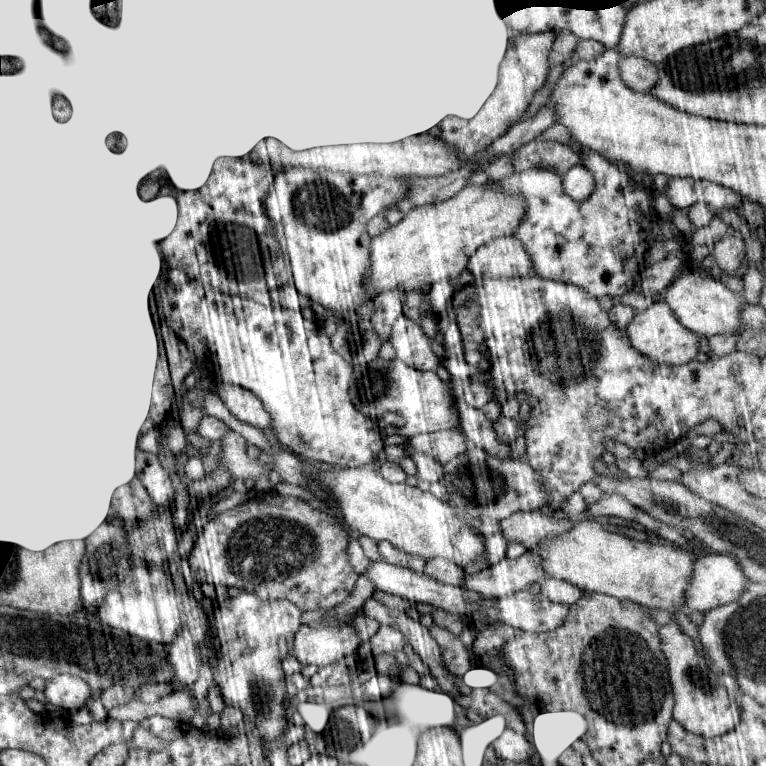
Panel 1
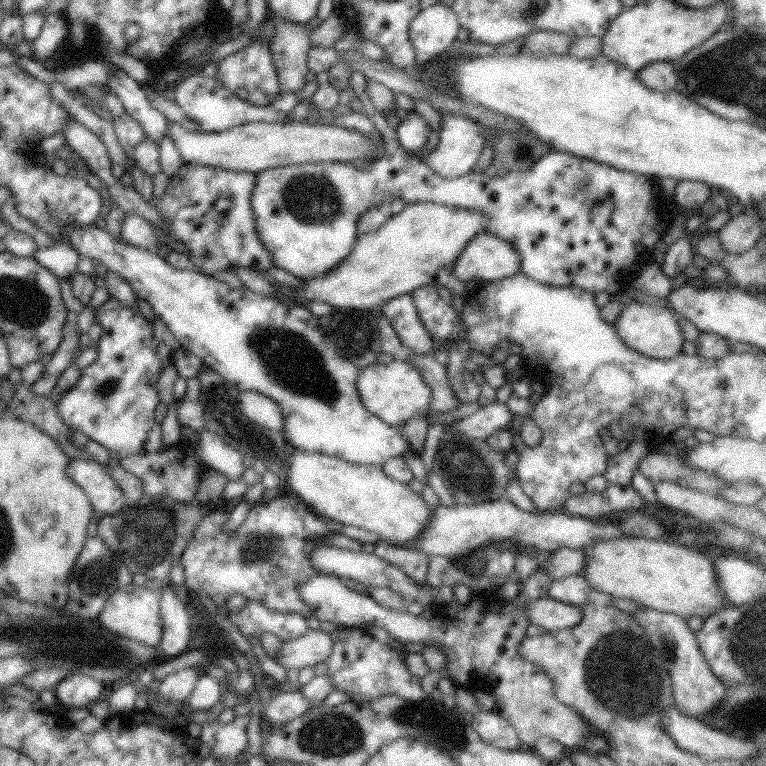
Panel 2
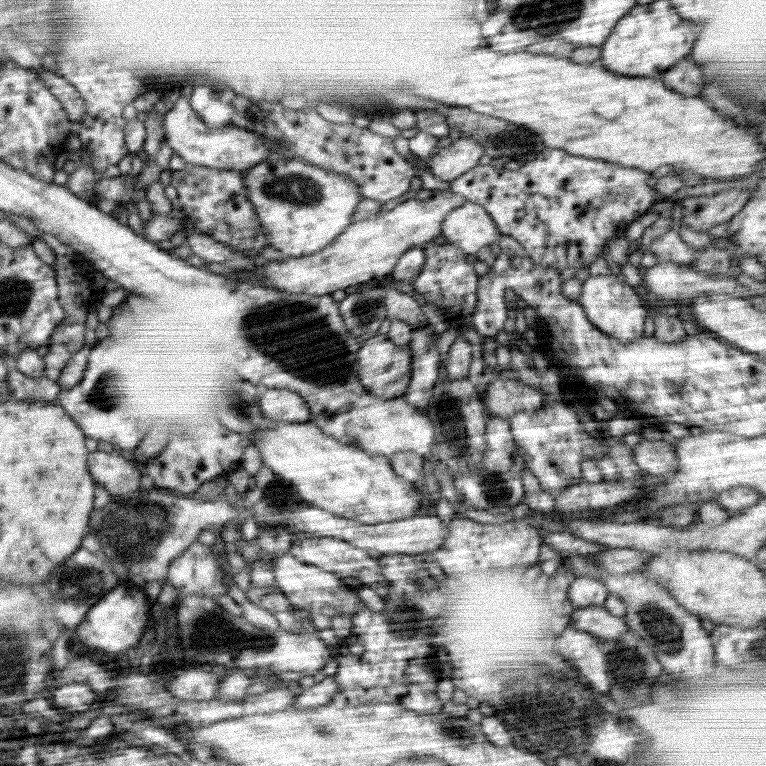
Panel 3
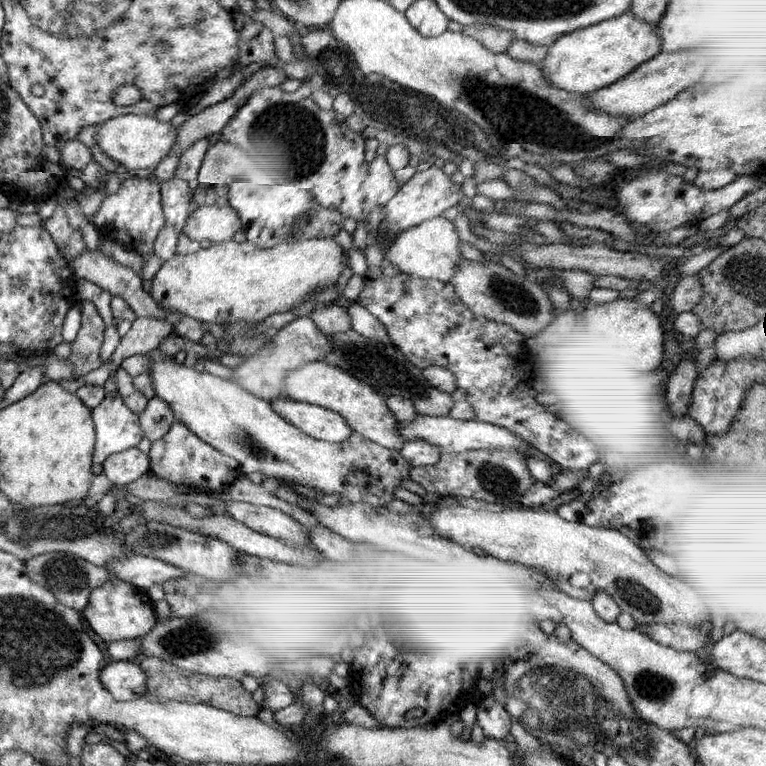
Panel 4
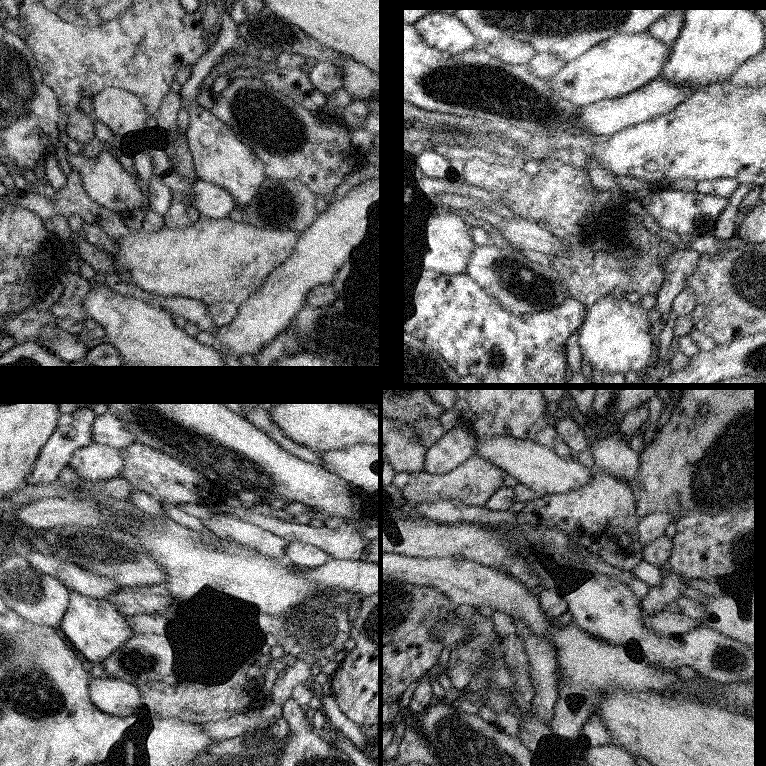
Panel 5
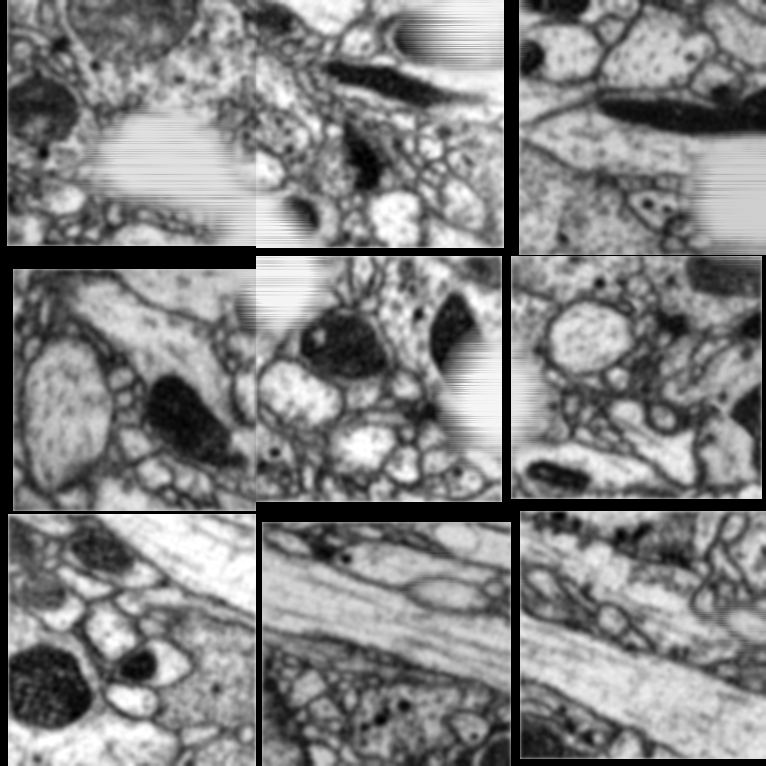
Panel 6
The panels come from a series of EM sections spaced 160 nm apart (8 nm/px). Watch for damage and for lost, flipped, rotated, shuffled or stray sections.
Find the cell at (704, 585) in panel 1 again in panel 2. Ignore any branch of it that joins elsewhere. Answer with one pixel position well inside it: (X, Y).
(741, 582)

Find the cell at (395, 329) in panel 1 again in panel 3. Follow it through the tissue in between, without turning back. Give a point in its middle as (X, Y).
(408, 270)

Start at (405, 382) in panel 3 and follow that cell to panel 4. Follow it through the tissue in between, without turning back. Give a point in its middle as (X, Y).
(322, 384)

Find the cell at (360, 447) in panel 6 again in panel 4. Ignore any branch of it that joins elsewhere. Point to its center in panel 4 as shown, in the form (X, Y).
(318, 422)

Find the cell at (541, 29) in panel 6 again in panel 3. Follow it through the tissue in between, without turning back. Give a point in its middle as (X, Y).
(646, 42)

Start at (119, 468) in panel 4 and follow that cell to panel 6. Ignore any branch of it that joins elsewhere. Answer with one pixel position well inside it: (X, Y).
(151, 474)

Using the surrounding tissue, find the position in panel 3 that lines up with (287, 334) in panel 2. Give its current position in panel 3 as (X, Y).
(301, 323)

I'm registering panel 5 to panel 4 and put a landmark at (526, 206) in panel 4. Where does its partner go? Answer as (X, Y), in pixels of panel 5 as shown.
(550, 208)

